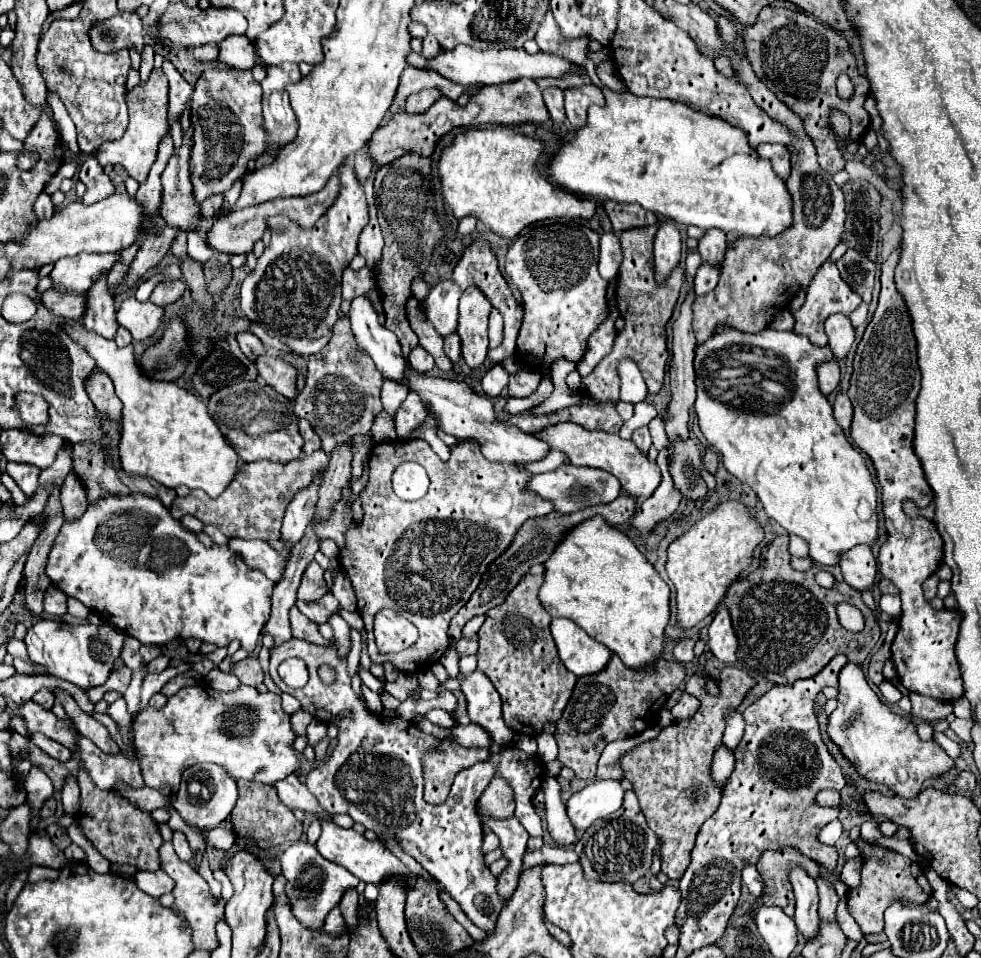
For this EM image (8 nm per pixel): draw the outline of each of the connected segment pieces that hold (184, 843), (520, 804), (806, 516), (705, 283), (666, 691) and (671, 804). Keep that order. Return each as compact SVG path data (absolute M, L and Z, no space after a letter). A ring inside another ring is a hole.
M174 832L172 844L174 844L174 850L176 850L176 854L178 854L180 860L186 860L188 862L194 856L192 850L190 850L190 846L188 846L188 840L186 840L186 836L182 832Z
M290 638L288 642L270 650L270 676L282 692L298 698L302 702L302 710L310 712L320 722L334 722L340 712L350 712L340 720L338 744L332 752L332 758L308 772L306 788L316 796L320 806L324 806L324 810L330 810L330 814L346 812L354 818L354 822L362 822L378 836L394 838L404 848L404 852L422 864L422 868L460 904L462 912L478 928L492 934L504 902L496 892L496 876L490 874L480 850L482 824L476 816L476 802L494 774L502 774L516 794L516 818L522 822L530 836L542 836L542 818L536 814L536 808L532 804L534 794L538 792L544 778L544 768L538 758L524 754L514 744L506 744L502 746L502 752L492 754L488 762L478 762L472 768L458 772L450 798L444 804L432 806L422 798L422 754L426 754L430 748L436 748L438 740L430 734L420 732L412 722L397 716L378 716L366 710L364 702L356 698L350 686L350 678L346 674L346 658L336 658L336 646L322 648L312 646L304 640ZM290 656L304 660L308 668L310 680L304 688L290 688L278 676L278 666ZM324 664L336 672L332 684L324 684L318 676L318 668Z
M720 328L708 342L704 342L704 346L696 348L696 354L700 354L700 358L702 354L708 354L700 366L694 366L698 388L694 410L698 426L706 440L722 454L726 470L756 492L764 512L788 534L802 536L808 542L810 558L826 566L838 565L844 550L860 544L872 546L878 538L876 484L862 454L848 442L840 426L836 426L832 406L816 382L816 366L822 360L833 359L832 350L827 345L822 348L812 346L808 338L794 332L766 328L760 334L740 334L738 330ZM732 342L748 342L748 348L770 348L785 359L791 371L793 388L792 399L783 404L784 410L780 410L780 414L751 413L740 408L740 404L732 404L732 400L736 400L734 388L742 388L742 380L720 378L718 374L724 360L736 358L740 348L746 346Z
M700 266L694 278L694 292L700 294L708 294L716 288L720 278L720 270L712 270L712 266Z
M612 656L610 664L596 676L578 678L576 688L562 712L562 718L556 722L556 742L558 742L558 760L572 768L574 774L582 780L594 780L598 758L604 746L618 738L630 738L646 728L650 728L658 710L664 708L668 696L678 688L678 684L686 678L684 664L658 660L656 668L648 672L644 670L628 670L620 658Z
M722 668L718 686L720 694L712 696L706 692L704 678L692 676L684 690L700 700L698 712L690 720L680 720L662 728L654 740L636 746L620 760L626 778L634 784L634 792L648 826L662 840L662 872L670 880L680 880L684 876L698 828L719 806L722 789L714 784L710 776L712 756L720 746L726 716L742 704L748 690L756 686L756 680L740 668Z

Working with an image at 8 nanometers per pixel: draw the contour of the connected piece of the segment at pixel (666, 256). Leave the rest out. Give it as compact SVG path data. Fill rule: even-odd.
M662 222L654 236L654 264L656 264L654 272L658 282L664 282L666 276L674 270L674 266L678 266L680 254L682 254L682 240L678 228L674 224Z

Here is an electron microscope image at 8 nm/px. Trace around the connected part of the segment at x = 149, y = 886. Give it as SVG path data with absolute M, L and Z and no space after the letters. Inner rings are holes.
M156 870L156 872L138 872L134 876L136 884L142 888L142 892L152 894L154 898L160 898L162 894L168 894L174 890L174 880L164 872L164 870Z

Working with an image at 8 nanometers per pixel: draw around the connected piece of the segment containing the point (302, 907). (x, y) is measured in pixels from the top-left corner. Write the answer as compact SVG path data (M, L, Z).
M306 840L294 842L280 856L280 862L282 862L282 874L286 878L286 898L292 908L292 914L304 928L308 928L312 932L320 932L324 928L324 920L326 920L328 912L342 900L344 892L348 892L360 884L360 880L356 876L352 876L348 870L322 858L320 852L316 850L316 846Z

